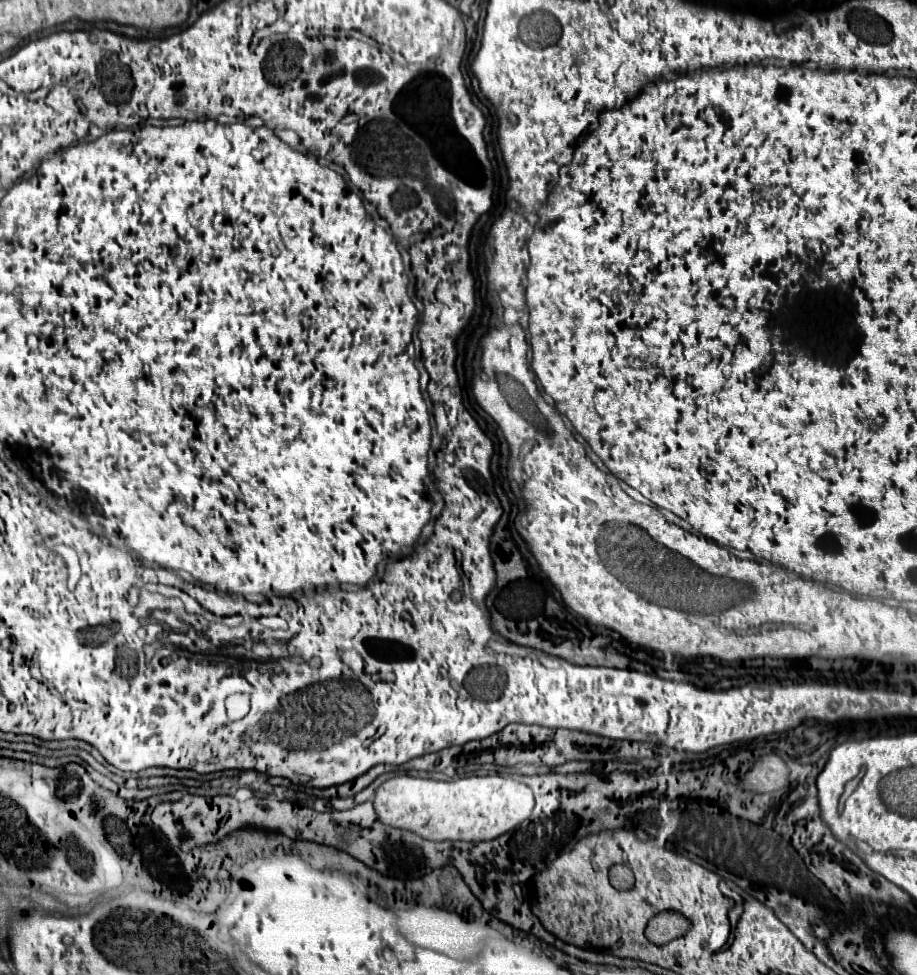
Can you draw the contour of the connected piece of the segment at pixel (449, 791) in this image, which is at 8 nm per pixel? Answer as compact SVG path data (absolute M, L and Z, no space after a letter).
M400 775L382 783L374 797L374 807L382 823L408 829L430 841L492 841L526 821L534 805L534 795L528 785L500 775L456 781Z

